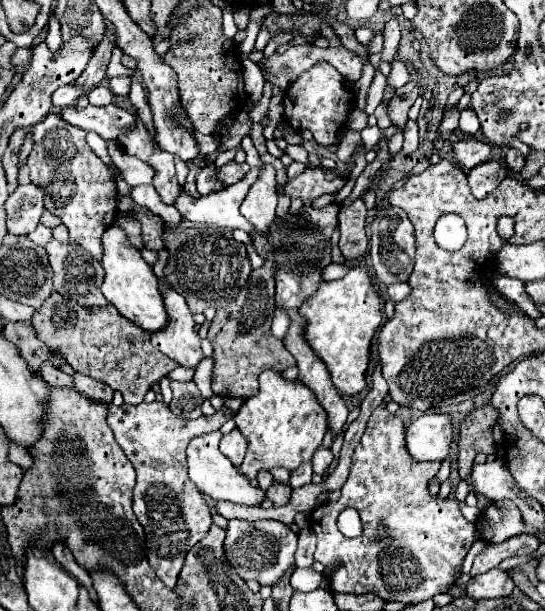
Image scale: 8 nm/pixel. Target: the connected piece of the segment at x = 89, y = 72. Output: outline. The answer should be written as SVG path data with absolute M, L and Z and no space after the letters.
M104 20L104 22L106 22L106 28L110 30L110 36L103 37L100 44L98 44L100 48L96 48L96 54L94 54L94 58L90 60L88 68L80 74L78 80L72 82L72 84L76 84L76 86L82 90L82 94L76 98L76 104L74 104L74 106L80 106L80 108L86 108L86 106L88 106L88 94L104 80L111 58L112 48L114 48L114 44L116 44L114 26L112 26L108 20Z

